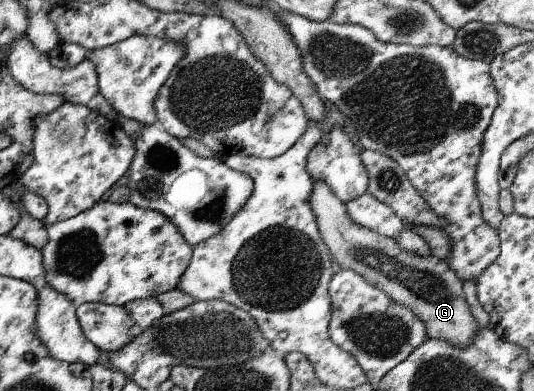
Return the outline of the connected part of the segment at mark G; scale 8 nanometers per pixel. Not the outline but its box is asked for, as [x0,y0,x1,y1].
[308,179,488,347]

